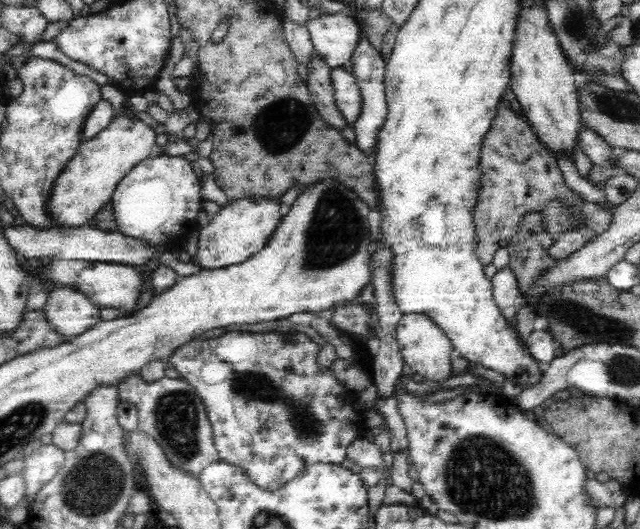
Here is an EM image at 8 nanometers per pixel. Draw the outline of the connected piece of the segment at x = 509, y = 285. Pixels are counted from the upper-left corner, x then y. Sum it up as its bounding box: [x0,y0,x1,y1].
[490,264,520,325]

